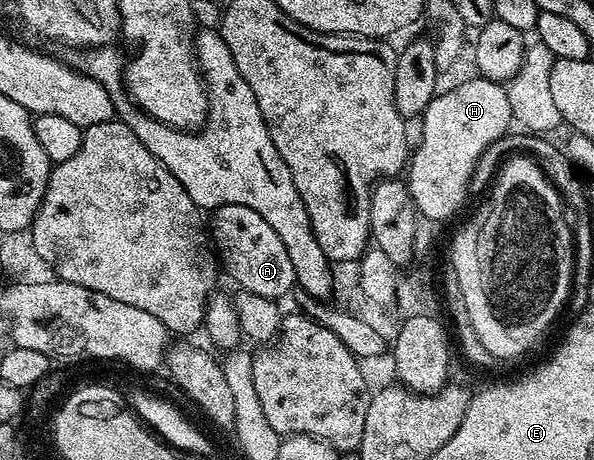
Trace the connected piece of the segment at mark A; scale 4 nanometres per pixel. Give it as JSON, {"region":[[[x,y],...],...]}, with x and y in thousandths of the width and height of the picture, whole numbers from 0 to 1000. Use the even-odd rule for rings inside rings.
{"region":[[[389,446],[359,454],[354,472],[354,513],[375,589],[401,617],[406,633],[434,646],[476,650],[500,620],[492,565],[465,500],[418,448]]]}

